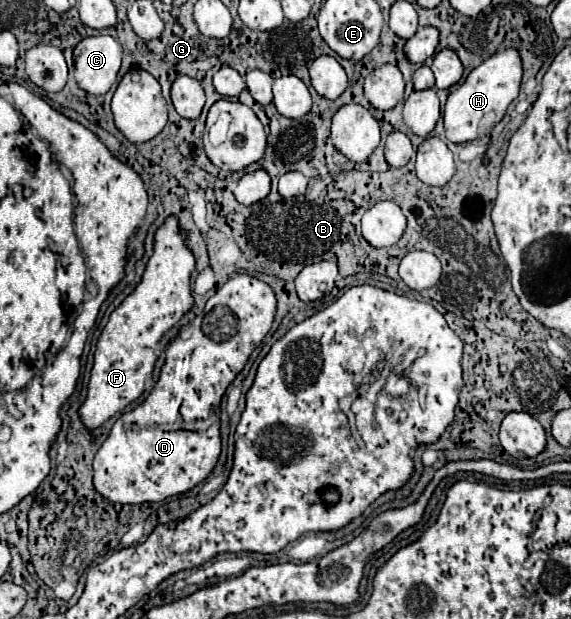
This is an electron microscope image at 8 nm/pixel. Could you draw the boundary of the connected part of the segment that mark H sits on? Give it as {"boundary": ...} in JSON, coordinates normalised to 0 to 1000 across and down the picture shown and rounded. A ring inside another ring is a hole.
{"boundary":[[[888,79],[881,86],[867,86],[839,108],[832,108],[818,128],[797,141],[779,166],[776,195],[779,195],[779,218],[793,231],[818,231],[839,221],[849,221],[884,186],[891,166],[909,153],[912,137],[912,92],[902,79]]]}

